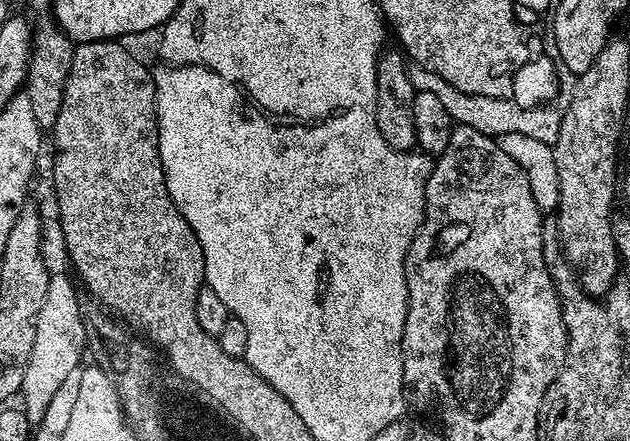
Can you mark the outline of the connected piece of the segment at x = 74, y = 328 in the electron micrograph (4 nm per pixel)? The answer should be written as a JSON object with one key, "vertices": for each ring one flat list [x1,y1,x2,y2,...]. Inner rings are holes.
{"vertices":[[55,271,50,277,48,294,44,306,38,315,36,326,36,342,32,346,32,354,28,358,28,366,24,374,24,411,31,421,38,419,50,408,54,395,66,384,70,375,79,371,82,360,82,347,87,347,86,323,82,317,83,305,78,304,78,292,75,281,69,275],[74,284,75,288,74,289],[75,371,75,372,74,372],[74,372,74,373,73,373]]}

